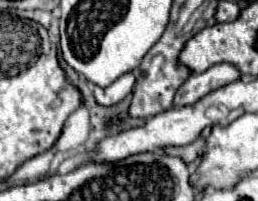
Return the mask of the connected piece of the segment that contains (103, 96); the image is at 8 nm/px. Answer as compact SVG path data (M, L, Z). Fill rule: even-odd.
M125 73L123 77L119 77L117 81L113 81L109 87L95 87L95 99L99 105L115 105L119 101L123 101L123 97L127 93L131 93L135 85L135 75L133 73Z

